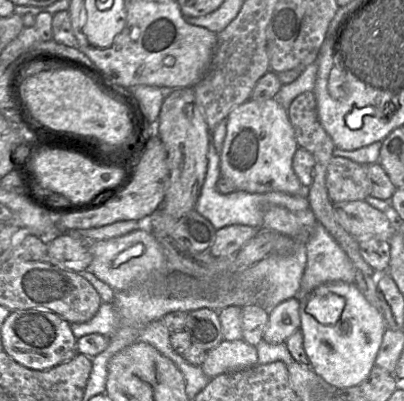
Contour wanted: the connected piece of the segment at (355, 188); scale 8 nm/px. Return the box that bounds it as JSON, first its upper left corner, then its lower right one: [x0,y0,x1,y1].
[326,158,369,203]

